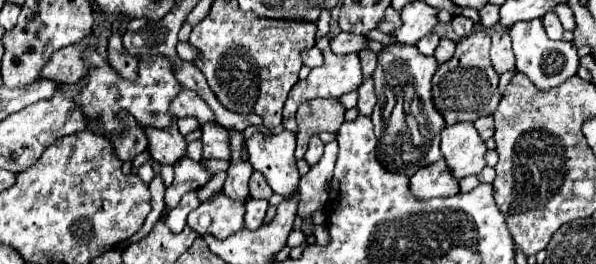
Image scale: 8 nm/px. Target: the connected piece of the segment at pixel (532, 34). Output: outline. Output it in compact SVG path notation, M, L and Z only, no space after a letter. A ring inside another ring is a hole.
M540 18L536 20L526 20L526 22L516 22L510 28L510 38L512 38L512 50L516 56L516 70L526 74L530 82L538 90L550 90L566 82L568 78L576 76L578 72L578 54L576 46L572 42L554 42L544 34L544 28L540 26Z

